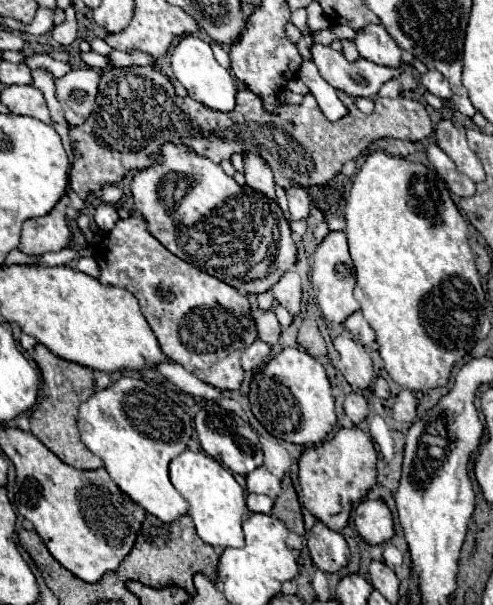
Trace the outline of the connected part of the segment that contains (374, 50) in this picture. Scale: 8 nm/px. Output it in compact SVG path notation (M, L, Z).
M366 25L356 33L356 49L360 57L378 65L398 67L402 63L402 49L392 41L382 25Z

